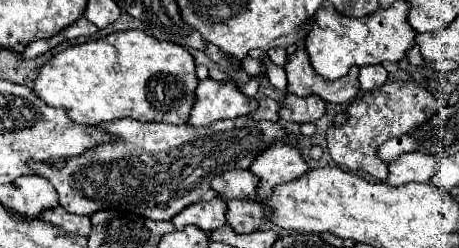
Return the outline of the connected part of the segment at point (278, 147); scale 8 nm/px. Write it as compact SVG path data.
M274 141L268 149L264 149L254 159L250 169L260 175L258 193L262 197L266 197L266 195L270 195L270 191L276 185L282 185L282 183L302 177L306 173L308 165L296 145Z

